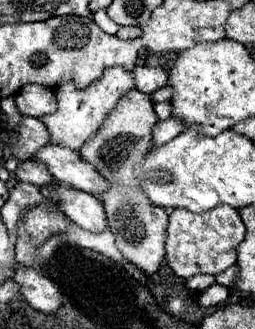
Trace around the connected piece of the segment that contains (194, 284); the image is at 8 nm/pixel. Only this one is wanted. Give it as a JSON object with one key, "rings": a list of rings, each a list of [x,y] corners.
{"rings":[[[198,274],[198,276],[192,276],[192,278],[188,278],[186,280],[186,286],[190,288],[190,290],[206,290],[208,286],[212,286],[216,282],[216,278],[212,276],[212,274]]]}

